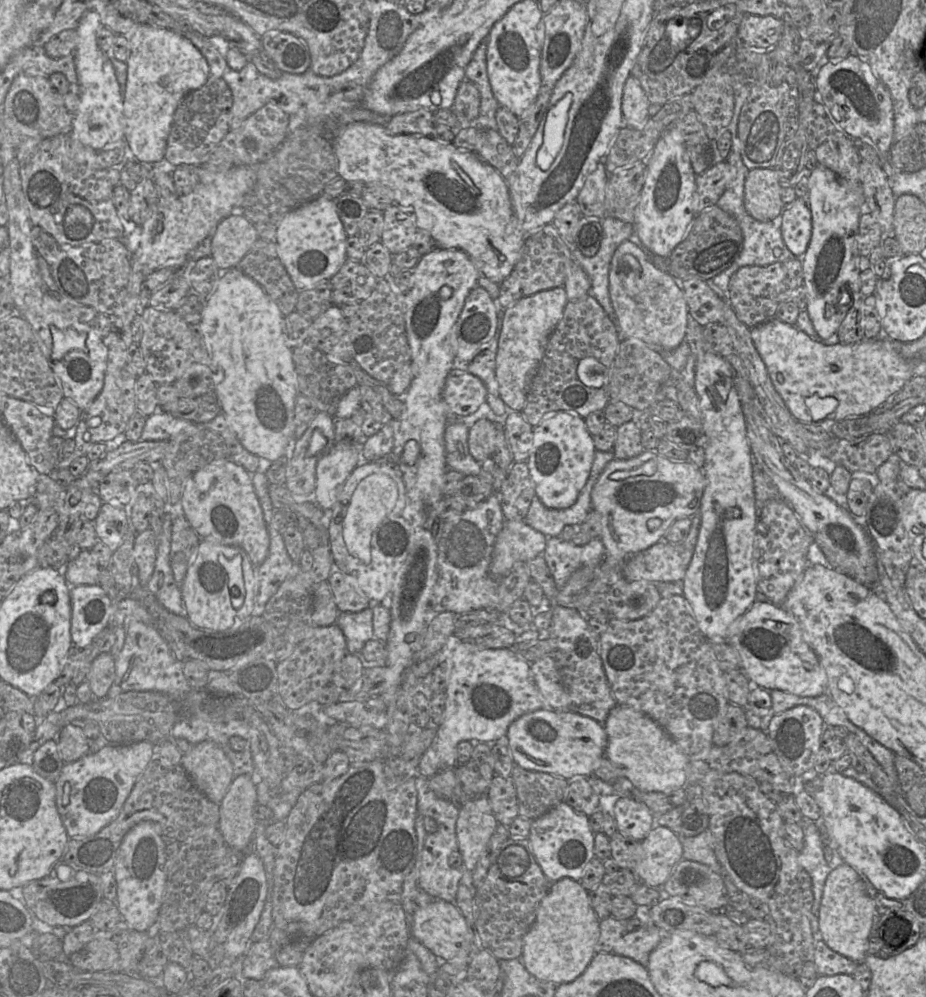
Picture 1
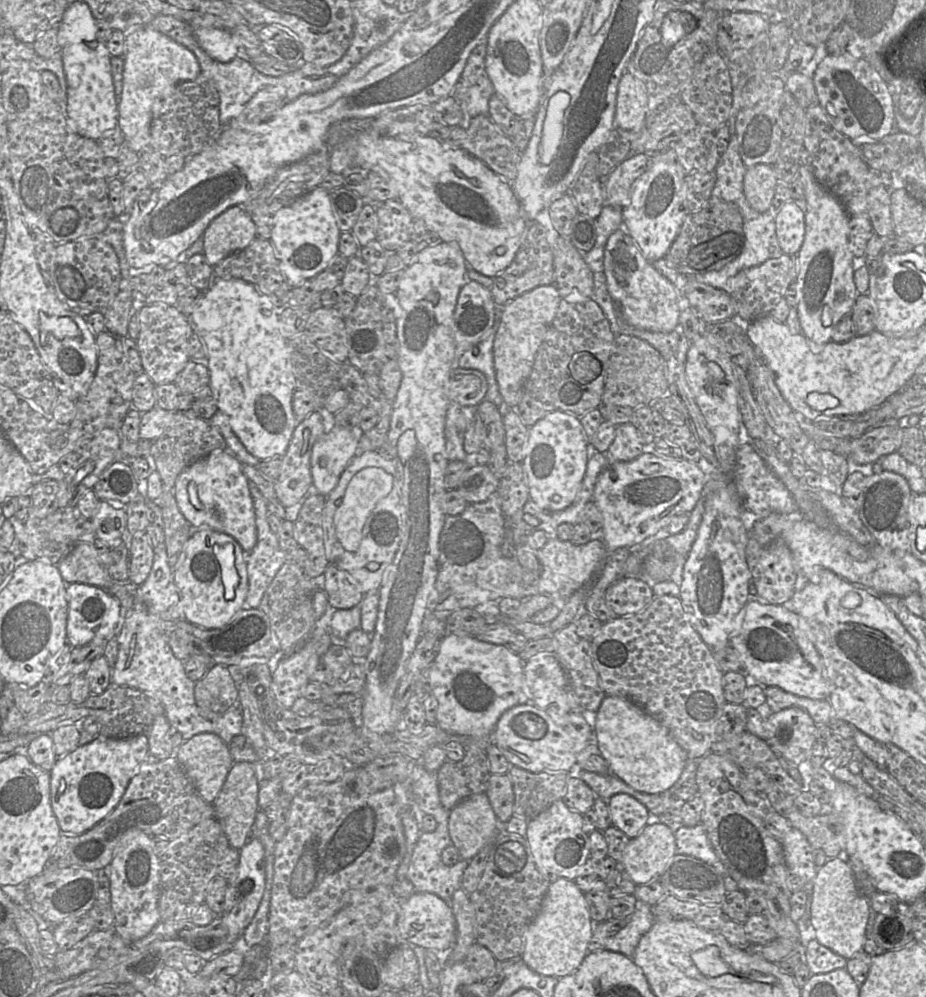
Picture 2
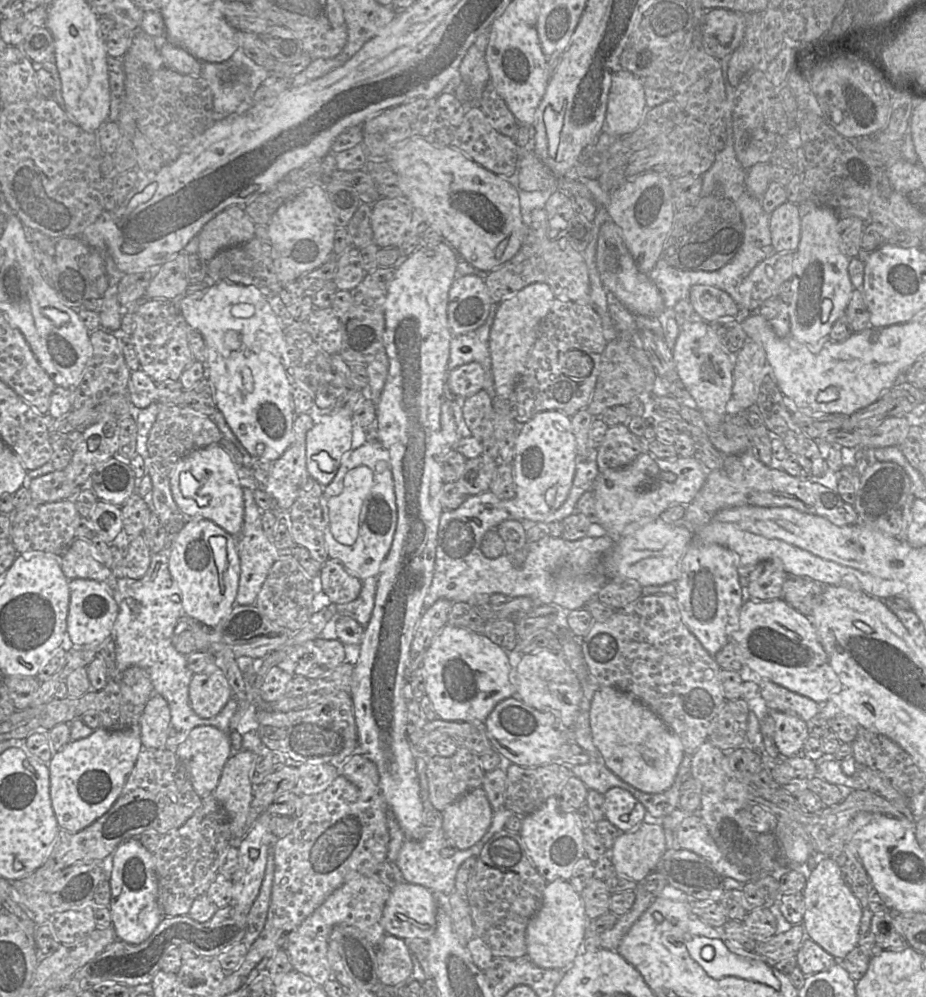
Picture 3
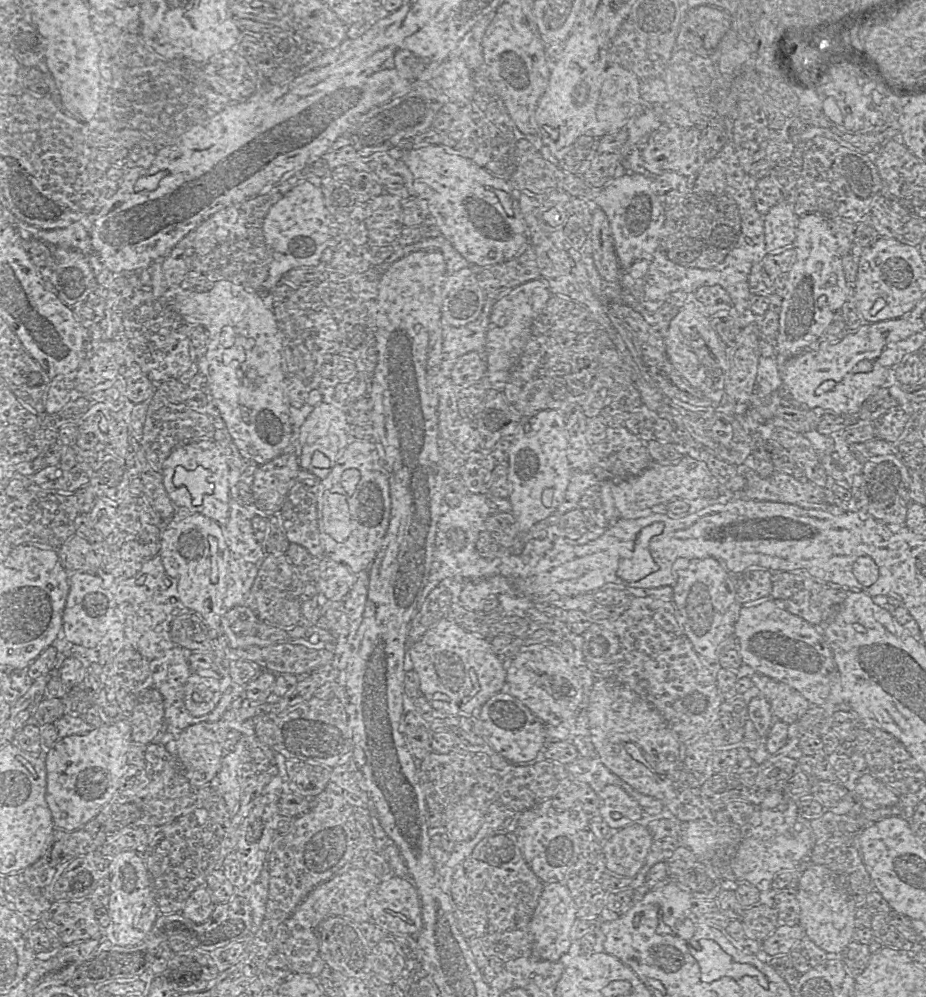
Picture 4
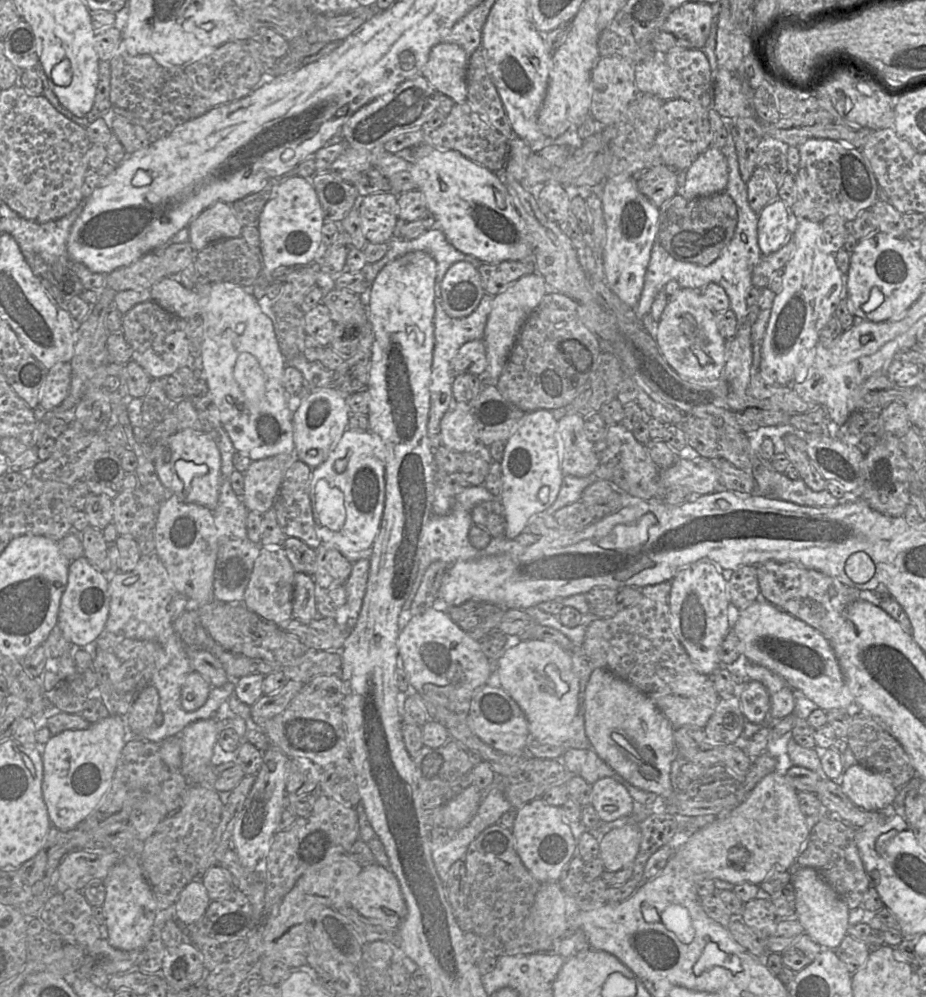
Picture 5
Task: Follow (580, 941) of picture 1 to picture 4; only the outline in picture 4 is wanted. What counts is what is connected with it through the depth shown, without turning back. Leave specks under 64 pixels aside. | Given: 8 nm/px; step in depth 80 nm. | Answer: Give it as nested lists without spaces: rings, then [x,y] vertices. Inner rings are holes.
[[[563,882],[544,884],[537,906],[530,920],[532,956],[541,960],[560,961],[565,959],[571,945],[570,931],[577,919],[574,897]]]

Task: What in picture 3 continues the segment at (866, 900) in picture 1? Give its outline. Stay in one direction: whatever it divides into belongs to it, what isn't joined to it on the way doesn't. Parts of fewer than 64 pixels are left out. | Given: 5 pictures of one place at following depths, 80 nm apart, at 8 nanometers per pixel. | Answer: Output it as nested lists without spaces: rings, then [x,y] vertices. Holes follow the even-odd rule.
[[[826,857],[812,870],[802,891],[805,912],[802,926],[807,936],[837,961],[858,946],[863,909],[845,882],[838,864]]]

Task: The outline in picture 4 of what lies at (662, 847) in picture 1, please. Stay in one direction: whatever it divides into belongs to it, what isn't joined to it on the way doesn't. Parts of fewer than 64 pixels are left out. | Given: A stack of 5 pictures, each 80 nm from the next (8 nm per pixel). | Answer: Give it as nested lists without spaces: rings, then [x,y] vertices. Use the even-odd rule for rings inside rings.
[[[639,822],[616,830],[603,844],[607,870],[634,878],[645,864],[651,843],[648,827]]]

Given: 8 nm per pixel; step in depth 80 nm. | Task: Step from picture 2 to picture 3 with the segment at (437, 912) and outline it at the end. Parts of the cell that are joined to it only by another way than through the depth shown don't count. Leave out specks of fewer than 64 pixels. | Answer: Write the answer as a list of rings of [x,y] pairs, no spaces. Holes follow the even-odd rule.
[[[402,882],[390,890],[383,909],[381,924],[388,935],[401,939],[423,939],[428,941],[436,929],[438,902],[433,892],[427,888]]]

